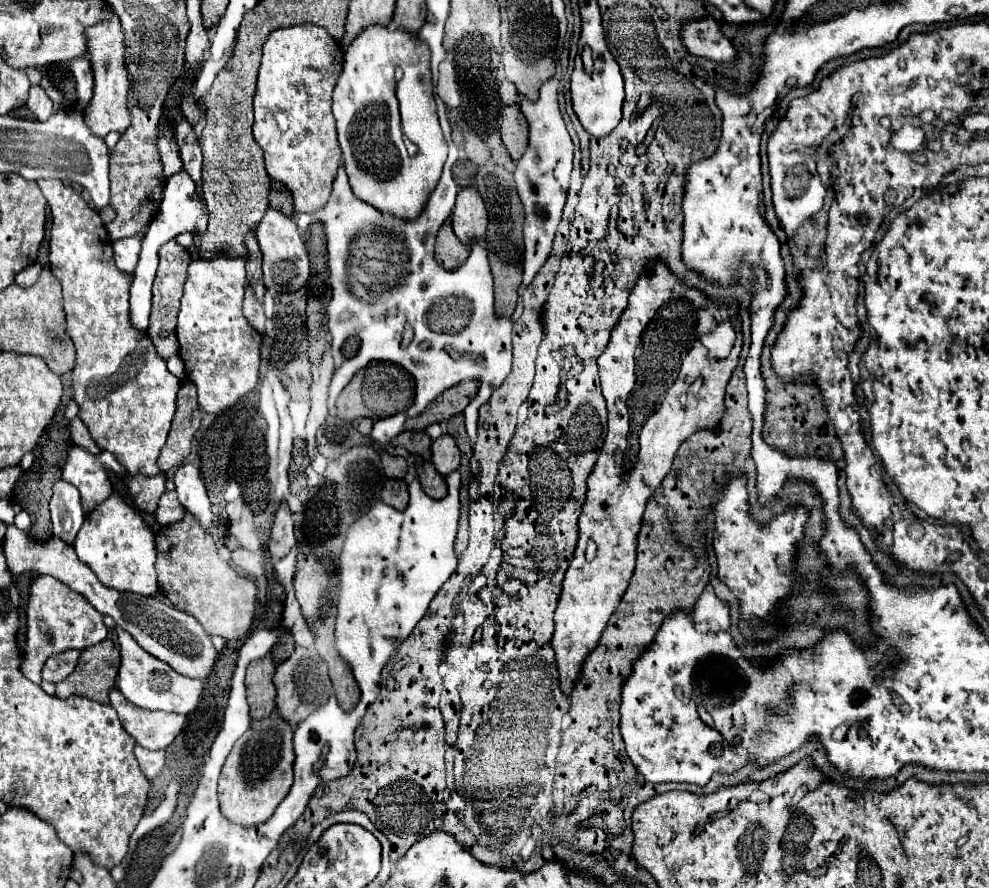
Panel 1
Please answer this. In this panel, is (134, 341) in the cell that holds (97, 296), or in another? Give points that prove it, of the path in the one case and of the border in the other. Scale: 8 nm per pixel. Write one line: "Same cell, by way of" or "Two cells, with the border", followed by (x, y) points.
Same cell, by way of (108, 336), (114, 345)

